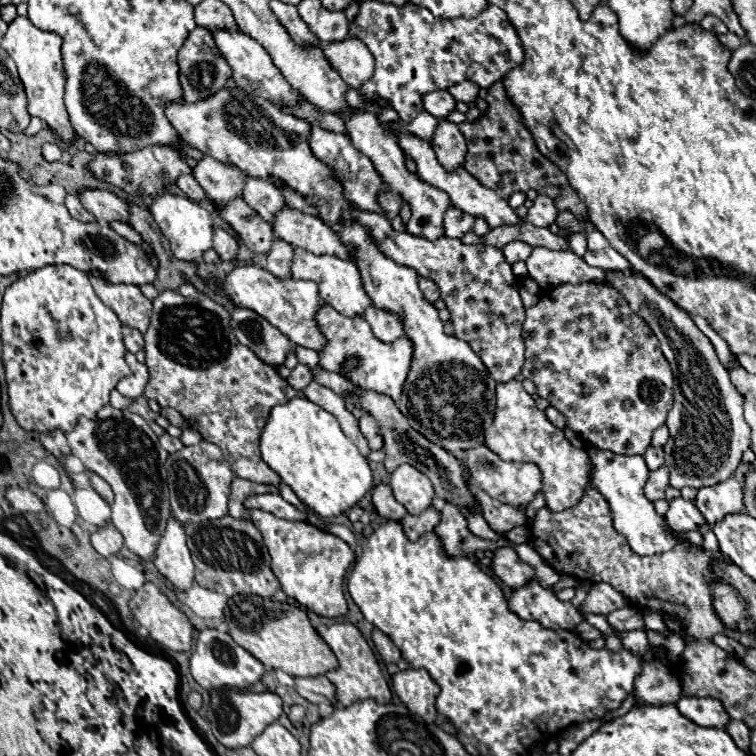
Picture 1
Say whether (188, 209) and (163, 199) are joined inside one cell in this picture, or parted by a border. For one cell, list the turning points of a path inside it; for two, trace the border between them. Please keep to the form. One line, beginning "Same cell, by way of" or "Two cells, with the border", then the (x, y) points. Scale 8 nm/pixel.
Same cell, by way of (180, 216)

